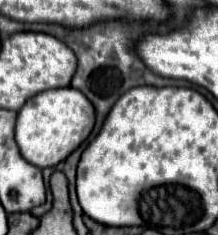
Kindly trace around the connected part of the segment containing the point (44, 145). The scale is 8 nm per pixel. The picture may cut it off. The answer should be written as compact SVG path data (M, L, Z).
M72 87L50 89L28 99L24 107L18 111L16 143L20 147L22 157L28 163L40 169L56 167L74 149L78 149L84 139L88 139L88 135L92 133L92 127L94 127L94 107L84 97L84 93Z

